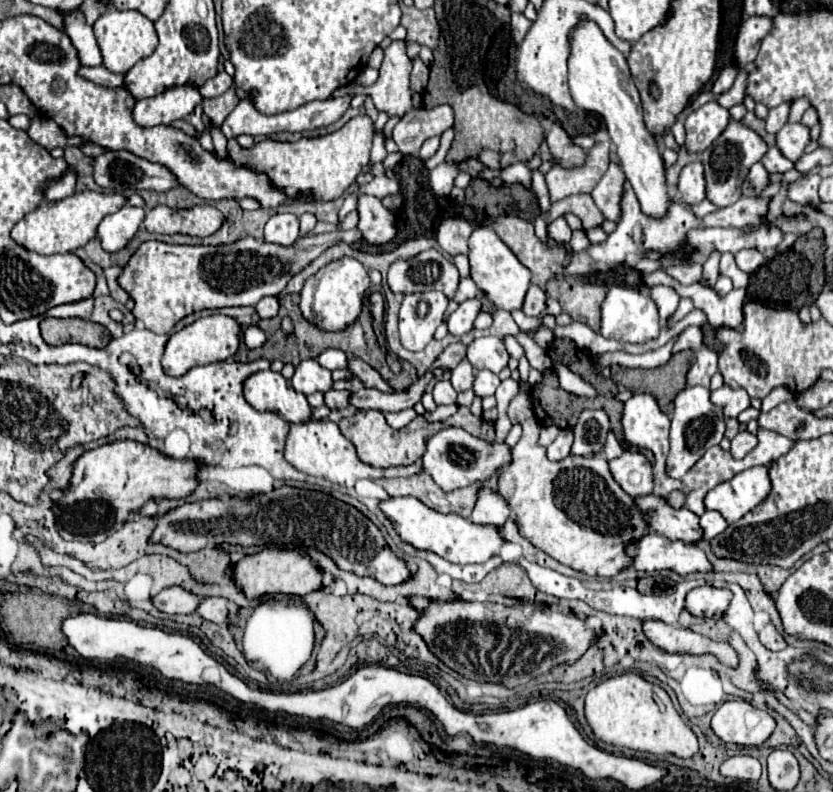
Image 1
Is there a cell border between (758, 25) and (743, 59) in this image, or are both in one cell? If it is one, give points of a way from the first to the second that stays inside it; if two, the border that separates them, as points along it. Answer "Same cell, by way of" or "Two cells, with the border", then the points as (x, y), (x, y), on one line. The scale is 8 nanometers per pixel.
Same cell, by way of (758, 32)

